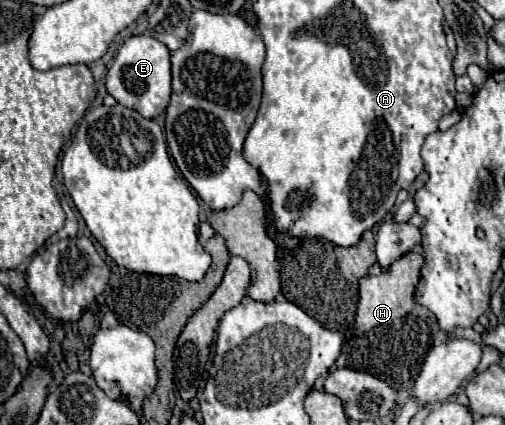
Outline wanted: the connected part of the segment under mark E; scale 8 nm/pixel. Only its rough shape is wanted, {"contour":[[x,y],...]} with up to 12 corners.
{"contour":[[129,37],[105,81],[107,93],[141,117],[171,97],[169,49]]}

